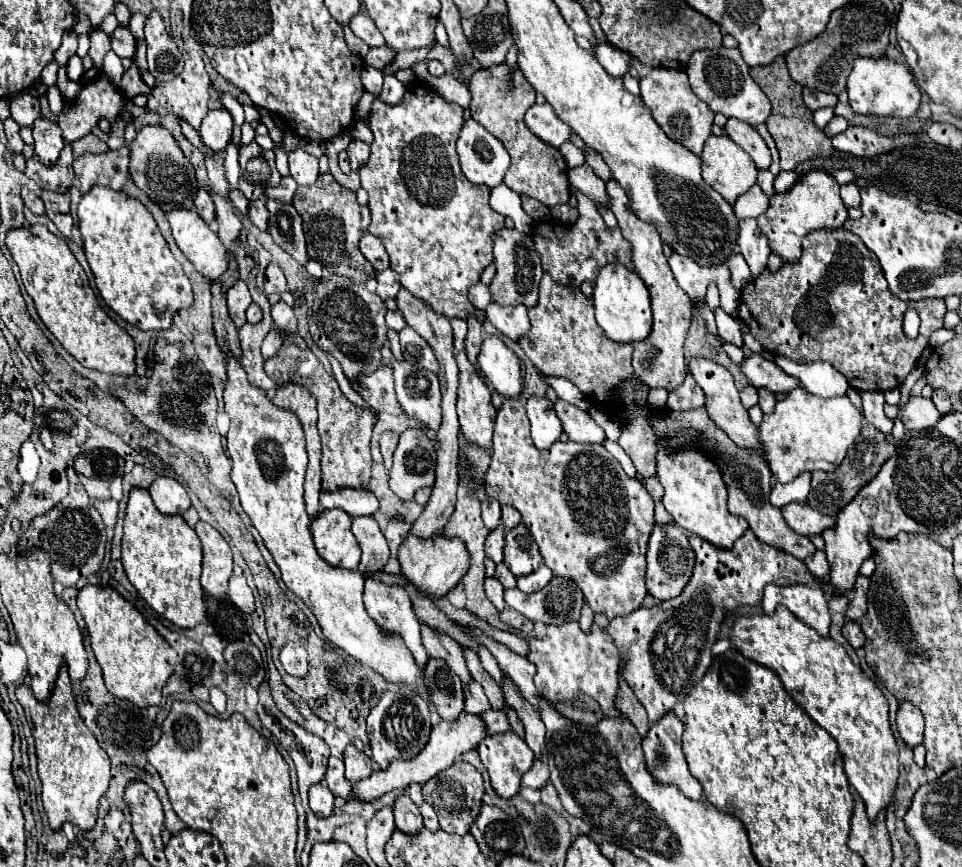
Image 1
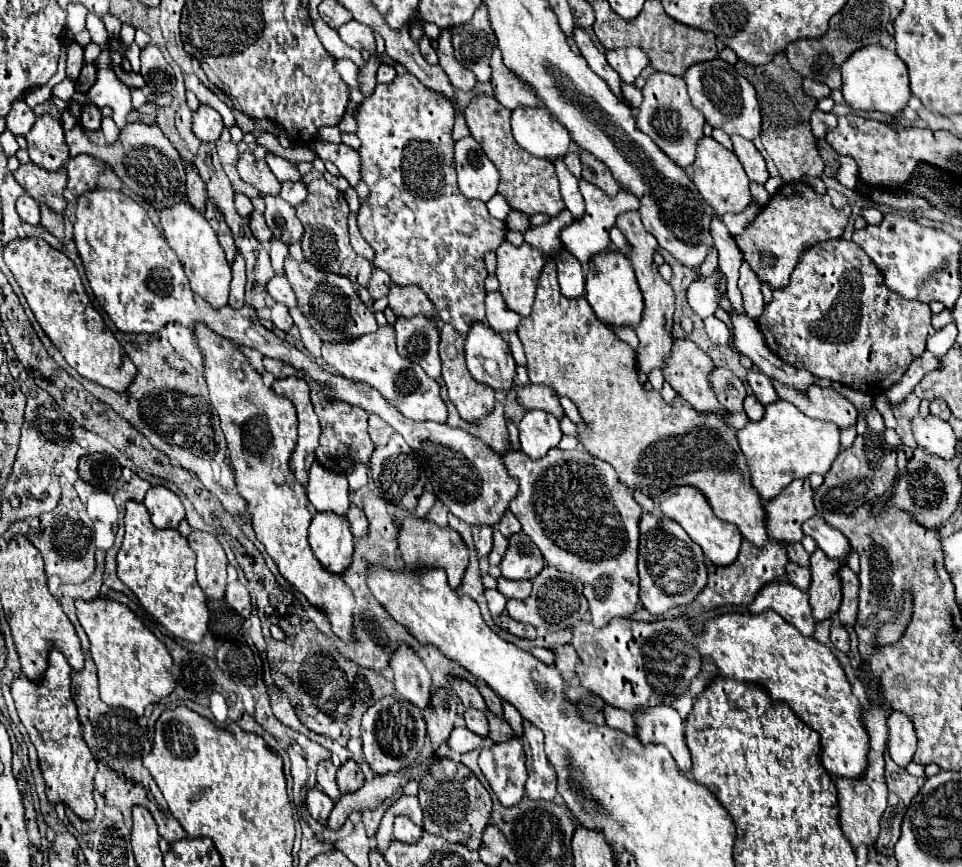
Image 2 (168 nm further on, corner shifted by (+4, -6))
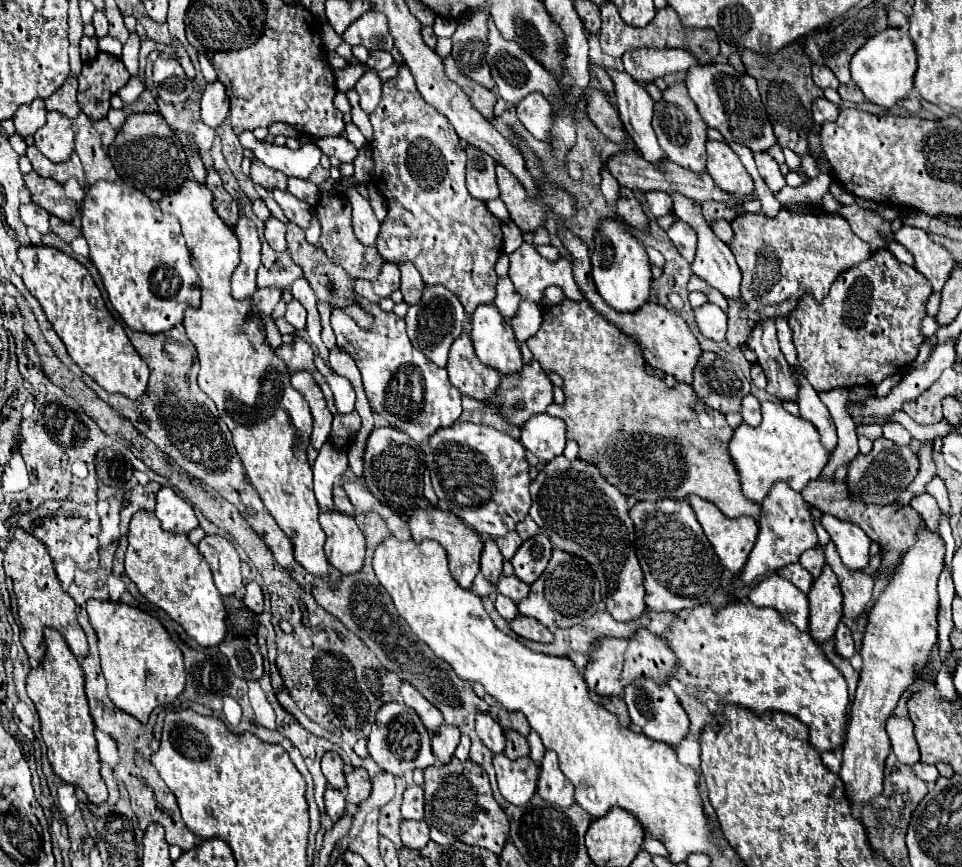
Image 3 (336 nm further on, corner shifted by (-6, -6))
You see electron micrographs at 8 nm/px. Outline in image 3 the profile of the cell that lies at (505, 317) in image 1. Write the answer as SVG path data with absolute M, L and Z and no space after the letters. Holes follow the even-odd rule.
M500 277L496 283L496 299L494 305L498 307L500 315L510 321L516 317L518 313L518 305L520 305L520 295L516 293L512 281L508 277Z

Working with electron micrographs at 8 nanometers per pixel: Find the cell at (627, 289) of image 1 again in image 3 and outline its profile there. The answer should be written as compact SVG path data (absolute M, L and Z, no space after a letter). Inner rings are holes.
M604 221L596 231L592 253L592 279L602 299L620 313L634 313L648 301L652 281L648 255L642 243L638 243L628 231L624 231L614 221Z

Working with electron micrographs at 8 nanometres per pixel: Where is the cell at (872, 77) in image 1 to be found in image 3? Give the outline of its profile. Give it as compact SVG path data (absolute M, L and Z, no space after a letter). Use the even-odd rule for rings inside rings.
M890 27L874 35L850 61L852 81L860 87L864 97L884 109L892 109L898 101L904 101L914 87L916 73L916 51L908 35L902 35L898 29Z

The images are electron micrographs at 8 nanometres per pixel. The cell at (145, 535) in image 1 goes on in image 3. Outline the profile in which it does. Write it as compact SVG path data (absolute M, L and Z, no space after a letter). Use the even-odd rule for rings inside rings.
M140 511L130 521L126 575L152 605L164 609L202 647L220 645L226 635L226 609L214 587L210 565L186 535L164 531L154 513Z

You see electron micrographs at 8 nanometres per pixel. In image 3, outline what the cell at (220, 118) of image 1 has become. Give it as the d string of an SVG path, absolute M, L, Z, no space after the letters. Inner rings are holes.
M220 81L208 83L204 87L204 95L200 101L202 123L208 125L210 129L218 129L222 125L222 121L228 117L228 111L230 111L230 103L228 103L224 85Z

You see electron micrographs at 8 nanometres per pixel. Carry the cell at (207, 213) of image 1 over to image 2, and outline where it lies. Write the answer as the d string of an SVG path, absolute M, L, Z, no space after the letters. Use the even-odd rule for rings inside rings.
M186 165L186 197L198 211L204 211L204 201L206 201L204 181L200 179L198 171L192 165Z

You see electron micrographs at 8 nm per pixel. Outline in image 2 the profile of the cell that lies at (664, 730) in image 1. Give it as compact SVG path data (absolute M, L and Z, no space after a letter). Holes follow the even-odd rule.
M658 705L650 709L636 709L634 711L634 725L636 735L642 741L662 743L670 749L678 767L688 773L692 767L688 747L684 743L684 725L680 713L670 705Z

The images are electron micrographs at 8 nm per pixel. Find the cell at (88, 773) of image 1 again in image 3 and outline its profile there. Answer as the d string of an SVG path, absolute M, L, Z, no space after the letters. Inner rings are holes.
M46 629L46 657L44 661L28 673L26 691L32 699L38 717L40 717L40 733L48 747L48 761L54 773L68 785L80 787L88 801L94 805L102 805L108 799L106 785L100 777L100 759L96 751L94 739L94 721L88 711L88 701L84 695L84 673L72 655L70 647L66 645L64 637L54 631Z

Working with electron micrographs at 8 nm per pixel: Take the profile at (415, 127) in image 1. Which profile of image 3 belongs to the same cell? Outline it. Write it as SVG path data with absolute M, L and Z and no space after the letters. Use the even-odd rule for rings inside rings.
M400 65L398 75L384 83L382 99L378 107L370 113L370 123L374 127L374 139L370 141L370 151L374 159L374 183L386 201L388 215L382 221L376 249L384 261L404 263L412 261L420 271L426 285L444 285L450 289L466 313L472 315L478 305L490 305L496 297L496 273L494 263L502 249L502 221L494 217L484 201L476 201L464 183L466 153L460 147L460 137L442 113L436 113L428 105L414 83L414 77L406 65Z

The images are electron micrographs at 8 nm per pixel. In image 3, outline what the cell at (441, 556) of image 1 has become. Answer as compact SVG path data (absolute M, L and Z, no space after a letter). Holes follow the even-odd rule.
M426 507L426 509L418 509L414 511L414 515L410 517L408 521L408 527L410 527L410 533L412 533L412 539L418 543L418 541L424 541L424 539L436 539L448 553L448 559L450 559L450 573L452 577L464 587L464 589L470 589L472 587L472 581L478 573L478 567L480 567L480 553L482 553L482 539L480 535L464 525L454 513L450 511L442 511L438 507Z

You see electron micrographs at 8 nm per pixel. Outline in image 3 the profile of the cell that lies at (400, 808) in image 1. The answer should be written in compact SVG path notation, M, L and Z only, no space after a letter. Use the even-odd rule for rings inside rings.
M402 821L400 825L402 843L410 849L420 849L430 841L428 825L424 821Z

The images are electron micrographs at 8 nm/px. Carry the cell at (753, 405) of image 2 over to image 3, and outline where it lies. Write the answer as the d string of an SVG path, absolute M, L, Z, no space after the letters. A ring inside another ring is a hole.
M746 395L742 399L742 417L744 417L744 423L748 425L760 425L762 421L762 413L760 413L760 401L754 397L754 395Z

